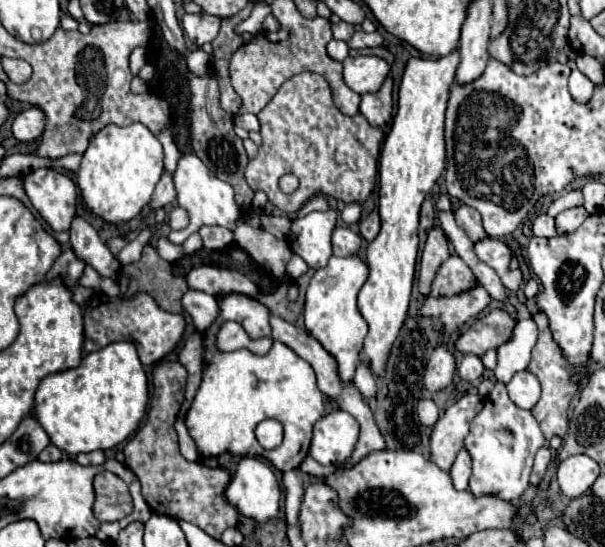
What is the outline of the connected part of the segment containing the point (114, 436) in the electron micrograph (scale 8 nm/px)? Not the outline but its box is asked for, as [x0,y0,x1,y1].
[35,341,149,455]

